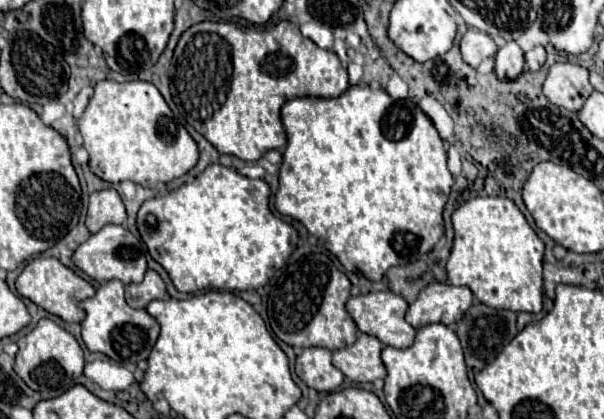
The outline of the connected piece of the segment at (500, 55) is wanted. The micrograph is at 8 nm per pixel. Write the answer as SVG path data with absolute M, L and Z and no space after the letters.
M508 41L496 53L496 75L502 81L516 79L524 71L524 53L516 41Z

